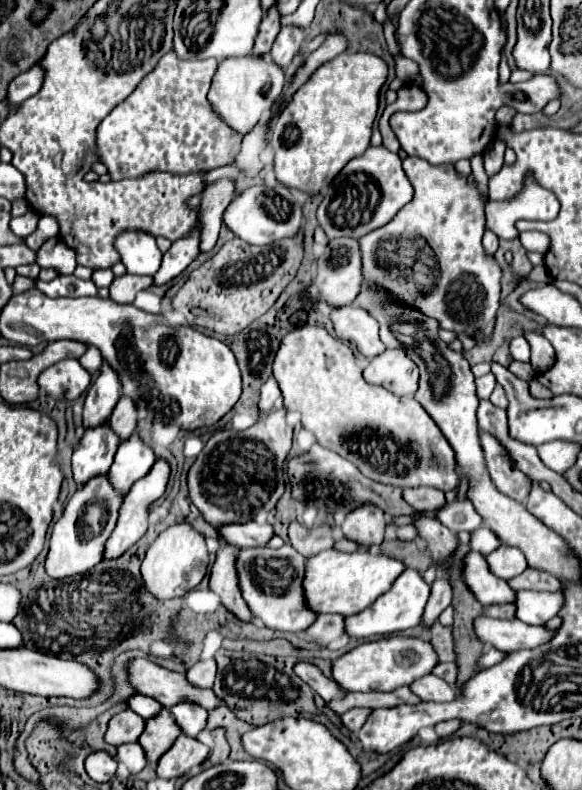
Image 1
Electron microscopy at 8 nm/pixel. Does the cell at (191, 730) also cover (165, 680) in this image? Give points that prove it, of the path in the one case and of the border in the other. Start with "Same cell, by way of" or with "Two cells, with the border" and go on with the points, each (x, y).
Two cells, with the border (169, 709), (174, 704), (182, 702), (182, 700), (190, 700), (208, 710)

